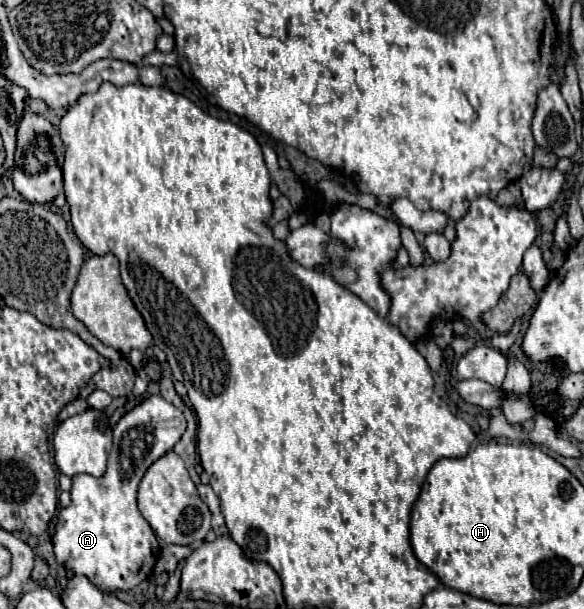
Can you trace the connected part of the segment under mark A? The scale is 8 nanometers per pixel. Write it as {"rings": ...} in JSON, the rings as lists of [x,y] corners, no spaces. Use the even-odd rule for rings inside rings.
{"rings":[[[160,394],[148,396],[118,420],[118,424],[114,426],[114,444],[108,454],[108,470],[100,478],[88,474],[74,476],[72,490],[70,490],[72,502],[68,508],[62,508],[58,512],[52,544],[54,544],[56,562],[60,566],[74,572],[76,576],[86,576],[102,592],[114,592],[114,590],[126,592],[151,576],[160,546],[152,528],[138,512],[136,492],[148,466],[152,466],[168,450],[172,450],[174,444],[182,438],[184,430],[186,430],[184,414],[174,404],[168,404]]]}

